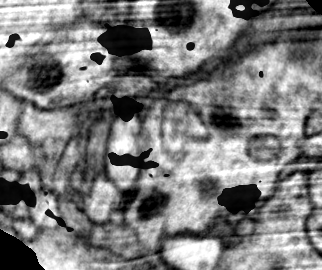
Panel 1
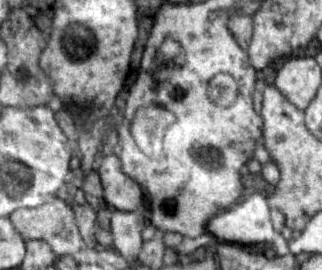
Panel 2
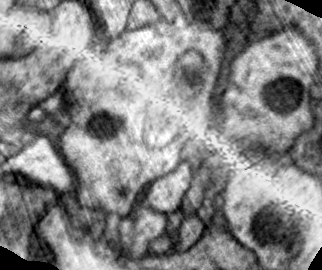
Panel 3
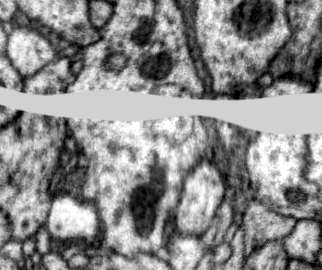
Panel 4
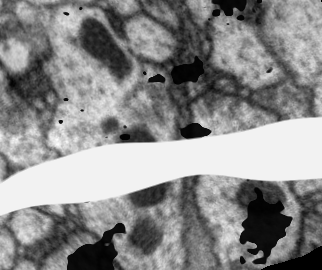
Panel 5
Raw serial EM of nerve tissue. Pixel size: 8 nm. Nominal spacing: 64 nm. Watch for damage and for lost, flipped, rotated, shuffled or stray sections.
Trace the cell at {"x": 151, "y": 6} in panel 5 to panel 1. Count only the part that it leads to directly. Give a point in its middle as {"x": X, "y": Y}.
{"x": 96, "y": 153}

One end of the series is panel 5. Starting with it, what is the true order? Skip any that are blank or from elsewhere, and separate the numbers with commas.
5, 4, 1, 2, 3

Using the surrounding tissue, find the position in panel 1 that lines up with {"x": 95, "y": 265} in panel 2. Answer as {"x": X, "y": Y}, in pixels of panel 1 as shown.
{"x": 55, "y": 198}

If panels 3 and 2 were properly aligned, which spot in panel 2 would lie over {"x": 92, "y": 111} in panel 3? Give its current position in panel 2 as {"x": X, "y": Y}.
{"x": 224, "y": 149}

